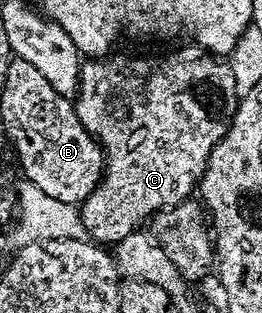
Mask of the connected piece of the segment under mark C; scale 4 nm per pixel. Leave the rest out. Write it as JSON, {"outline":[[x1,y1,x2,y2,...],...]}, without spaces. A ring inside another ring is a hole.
{"outline":[[183,45,187,46,160,58,130,58,115,52,82,63,79,88,73,97,75,115,102,147,104,168,93,192,79,206,79,215,87,238,96,244,125,240,125,236,136,233,142,227,139,225,142,222,144,225,158,210,188,201,207,166,211,150,227,135,237,105,230,65,216,60,200,46]]}

